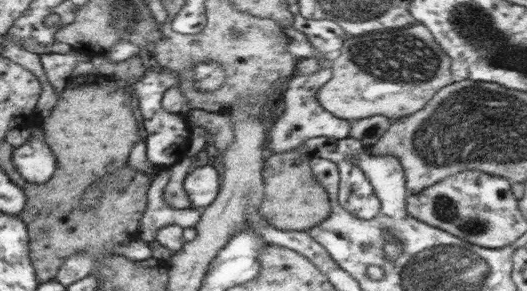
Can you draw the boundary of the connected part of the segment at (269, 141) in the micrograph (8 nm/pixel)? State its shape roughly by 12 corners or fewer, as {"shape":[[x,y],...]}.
{"shape":[[331,67],[293,74],[284,111],[265,137],[271,153],[307,138],[348,137],[350,122],[324,110],[316,91]]}

